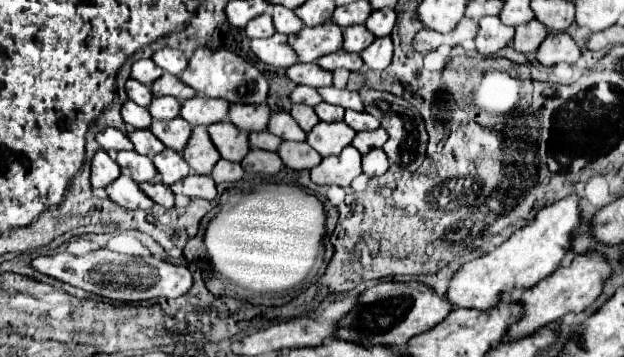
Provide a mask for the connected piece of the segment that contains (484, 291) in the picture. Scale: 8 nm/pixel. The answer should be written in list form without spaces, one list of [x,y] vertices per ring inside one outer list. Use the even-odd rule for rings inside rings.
[[[568,196],[556,204],[542,208],[532,222],[516,230],[490,254],[460,266],[452,276],[444,298],[452,302],[454,308],[492,310],[492,306],[496,306],[504,294],[510,294],[512,290],[526,290],[538,284],[542,278],[550,276],[558,268],[562,258],[570,252],[570,240],[578,226],[580,210],[576,206],[576,196]]]

